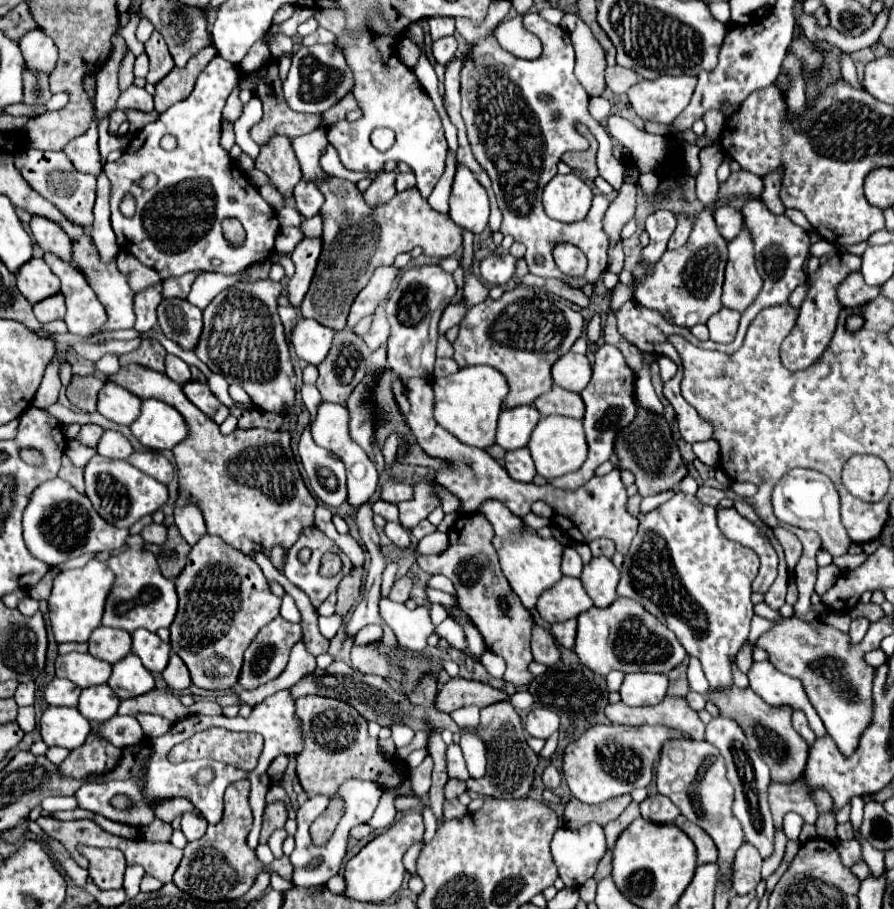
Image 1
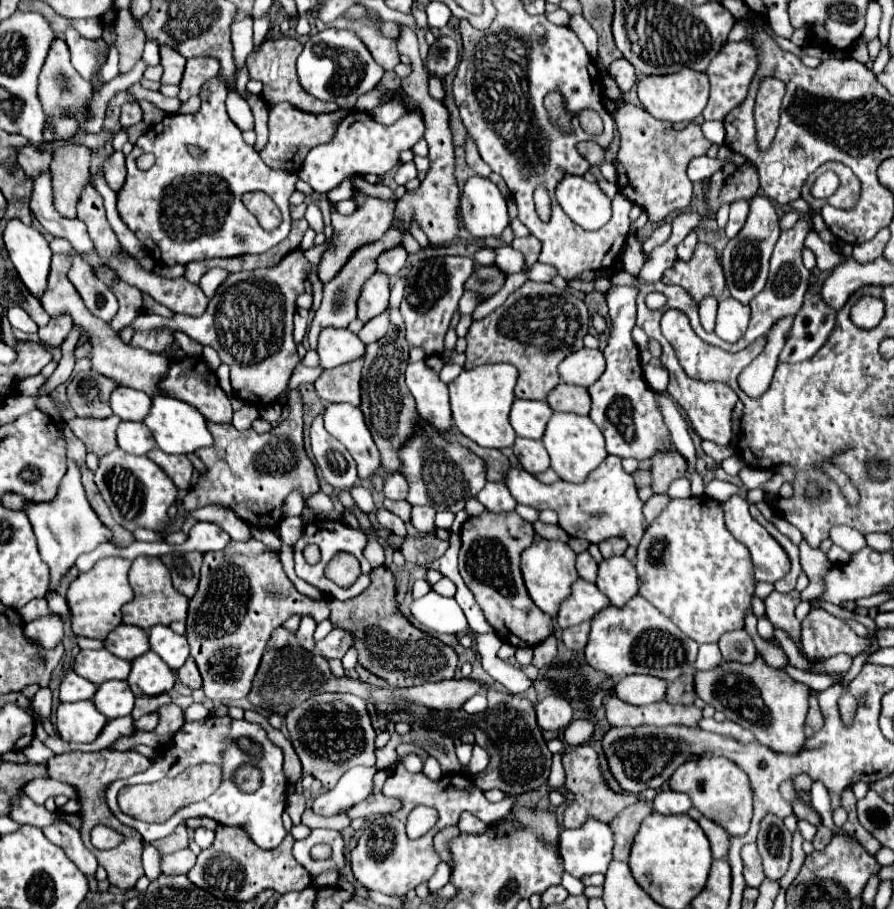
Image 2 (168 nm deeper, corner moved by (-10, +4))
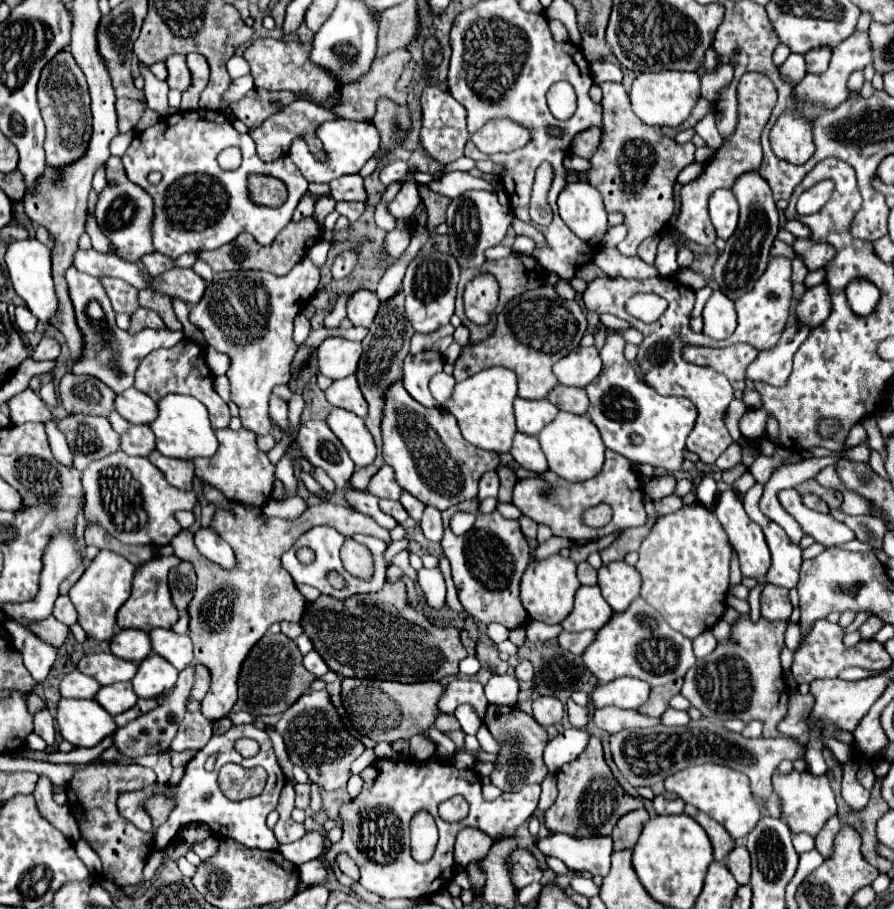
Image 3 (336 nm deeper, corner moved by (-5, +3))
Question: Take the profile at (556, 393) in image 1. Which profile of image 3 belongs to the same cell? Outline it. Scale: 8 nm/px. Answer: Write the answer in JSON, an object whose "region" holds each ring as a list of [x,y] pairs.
{"region":[[[556,385],[550,391],[548,401],[554,403],[560,411],[568,411],[574,415],[586,415],[586,411],[588,411],[588,397],[586,397],[586,391],[580,387]]]}

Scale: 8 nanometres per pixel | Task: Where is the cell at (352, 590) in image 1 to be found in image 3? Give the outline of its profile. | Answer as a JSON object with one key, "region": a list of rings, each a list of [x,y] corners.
{"region":[[[402,581],[386,583],[382,591],[362,595],[348,605],[348,601],[338,601],[330,595],[320,595],[316,601],[310,601],[300,619],[304,633],[314,643],[314,649],[320,653],[324,663],[334,673],[344,677],[362,677],[362,679],[384,679],[400,683],[416,681],[442,681],[444,677],[458,675],[458,663],[468,657],[458,627],[436,627],[430,623],[422,611],[414,609],[408,601],[406,587]]]}

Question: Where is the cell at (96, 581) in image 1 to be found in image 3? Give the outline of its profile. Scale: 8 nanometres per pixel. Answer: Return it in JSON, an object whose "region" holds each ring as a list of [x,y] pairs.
{"region":[[[102,549],[94,557],[94,561],[86,567],[86,571],[78,579],[78,583],[70,589],[70,599],[78,611],[78,623],[92,639],[106,641],[116,633],[116,613],[130,597],[134,571],[136,571],[136,567],[130,561],[122,559],[122,555]]]}

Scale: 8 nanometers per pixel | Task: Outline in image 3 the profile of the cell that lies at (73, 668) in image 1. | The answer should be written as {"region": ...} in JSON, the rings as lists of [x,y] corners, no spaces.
{"region":[[[90,653],[78,663],[78,671],[94,677],[100,685],[112,685],[118,681],[130,681],[136,675],[136,663],[120,659],[112,653]]]}

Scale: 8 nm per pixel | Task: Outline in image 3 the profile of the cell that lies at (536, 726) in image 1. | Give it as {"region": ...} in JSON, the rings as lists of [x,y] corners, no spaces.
{"region":[[[536,697],[532,701],[532,715],[534,719],[542,725],[542,727],[548,727],[548,725],[558,725],[562,715],[564,715],[564,705],[556,699],[556,697]]]}

